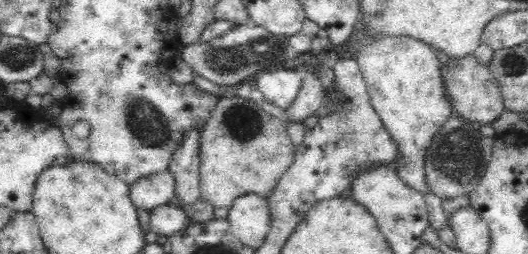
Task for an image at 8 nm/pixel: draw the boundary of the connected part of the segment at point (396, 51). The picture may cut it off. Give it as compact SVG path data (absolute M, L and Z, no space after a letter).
M389 36L367 43L355 54L371 107L397 145L391 166L399 179L423 198L431 193L425 170L427 149L445 122L456 114L446 94L436 53L419 40Z

